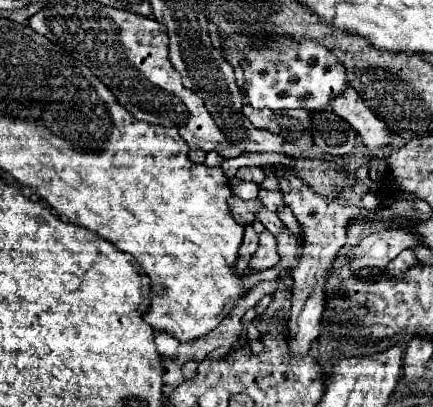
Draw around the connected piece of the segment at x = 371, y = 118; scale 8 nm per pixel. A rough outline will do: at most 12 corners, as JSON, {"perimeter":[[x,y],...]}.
{"perimeter":[[351,86],[329,106],[365,146],[391,144],[387,126]]}

